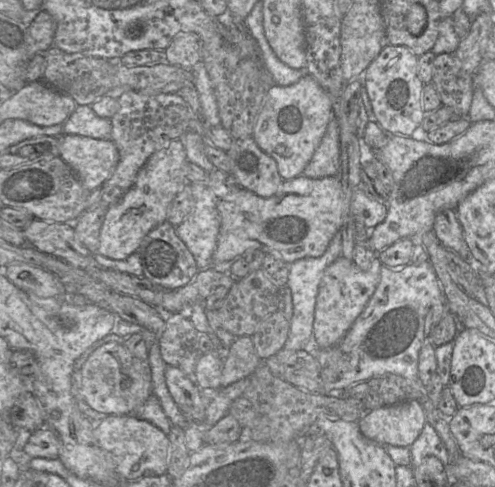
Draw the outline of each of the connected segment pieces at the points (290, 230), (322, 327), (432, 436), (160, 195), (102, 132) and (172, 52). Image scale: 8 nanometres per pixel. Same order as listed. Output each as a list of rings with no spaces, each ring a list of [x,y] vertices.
[[[299,175],[284,180],[275,195],[269,198],[244,188],[229,196],[219,199],[217,204],[220,231],[212,256],[213,267],[226,266],[249,249],[275,253],[288,264],[305,257],[320,257],[348,216],[352,215],[354,221],[361,221],[372,230],[384,221],[388,213],[387,204],[360,188],[354,190],[352,198],[348,198],[338,176],[309,178]]]
[[[378,255],[366,271],[358,268],[353,260],[340,256],[325,269],[316,298],[313,324],[314,340],[319,348],[334,346],[346,335],[375,292],[380,282],[381,266]]]
[[[426,422],[420,435],[409,447],[411,453],[410,467],[417,467],[426,456],[437,457],[444,466],[450,462],[449,453],[435,429]]]
[[[182,139],[172,140],[149,157],[139,170],[133,186],[117,203],[109,207],[100,230],[99,247],[97,249],[99,254],[114,260],[124,260],[138,250],[144,237],[153,228],[167,220],[170,204],[187,183],[187,160]]]
[[[77,105],[74,112],[63,123],[63,133],[69,135],[108,140],[111,138],[111,131],[111,120],[99,117],[91,105]]]
[[[178,33],[164,50],[164,60],[172,65],[192,69],[201,60],[201,43],[195,33]]]

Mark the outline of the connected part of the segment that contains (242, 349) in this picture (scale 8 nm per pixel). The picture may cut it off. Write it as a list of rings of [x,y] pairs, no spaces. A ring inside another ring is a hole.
[[[251,336],[236,337],[230,348],[222,354],[224,366],[221,387],[223,388],[251,376],[264,361],[258,357]]]

